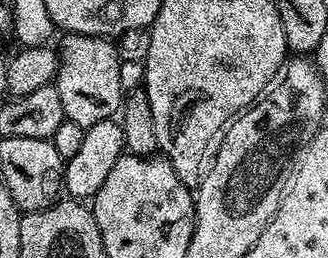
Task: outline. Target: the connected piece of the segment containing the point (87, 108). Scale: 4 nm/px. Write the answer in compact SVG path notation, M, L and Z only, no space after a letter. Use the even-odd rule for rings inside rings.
M71 32L61 37L62 45L57 45L58 75L56 87L60 102L64 102L67 121L82 129L96 126L96 122L117 117L122 107L124 91L120 84L122 60L105 36L85 36Z

